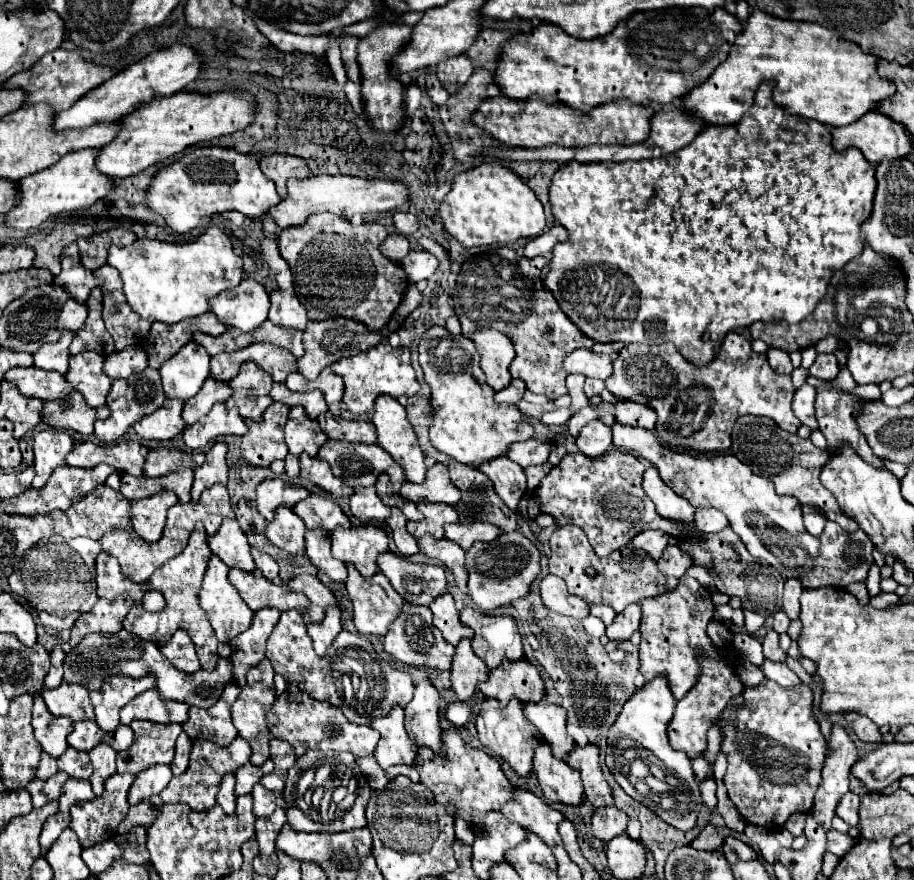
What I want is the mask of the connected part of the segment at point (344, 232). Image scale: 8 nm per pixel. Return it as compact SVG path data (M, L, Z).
M328 212L312 214L304 224L284 228L278 234L280 256L290 264L296 296L306 306L310 320L344 316L364 322L370 330L388 324L408 288L408 280L400 264L380 254L378 246L386 236L382 224L364 222L352 226L348 220Z

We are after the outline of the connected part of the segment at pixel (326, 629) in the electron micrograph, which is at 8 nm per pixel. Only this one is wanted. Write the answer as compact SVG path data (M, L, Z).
M328 606L322 622L308 622L306 626L308 626L308 636L314 642L316 654L318 656L326 656L328 646L334 642L334 638L342 630L342 624L340 624L340 608L338 606Z

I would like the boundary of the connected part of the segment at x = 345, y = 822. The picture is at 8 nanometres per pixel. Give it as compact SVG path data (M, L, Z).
M360 788L356 792L354 806L348 808L342 818L338 818L338 830L352 830L352 828L364 828L366 826L366 802L370 798L370 788Z

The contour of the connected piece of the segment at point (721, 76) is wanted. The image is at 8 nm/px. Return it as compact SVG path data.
M758 8L744 24L744 30L738 34L736 44L732 46L730 56L716 72L698 88L694 88L682 102L696 110L696 114L712 126L728 126L742 118L742 114L752 106L758 86L766 80L776 80L774 102L780 104L792 116L804 116L826 126L848 126L856 122L870 110L876 110L882 100L890 98L896 92L896 86L878 74L878 56L864 52L858 44L848 42L836 30L824 28L818 22L794 22L780 20L760 12Z

